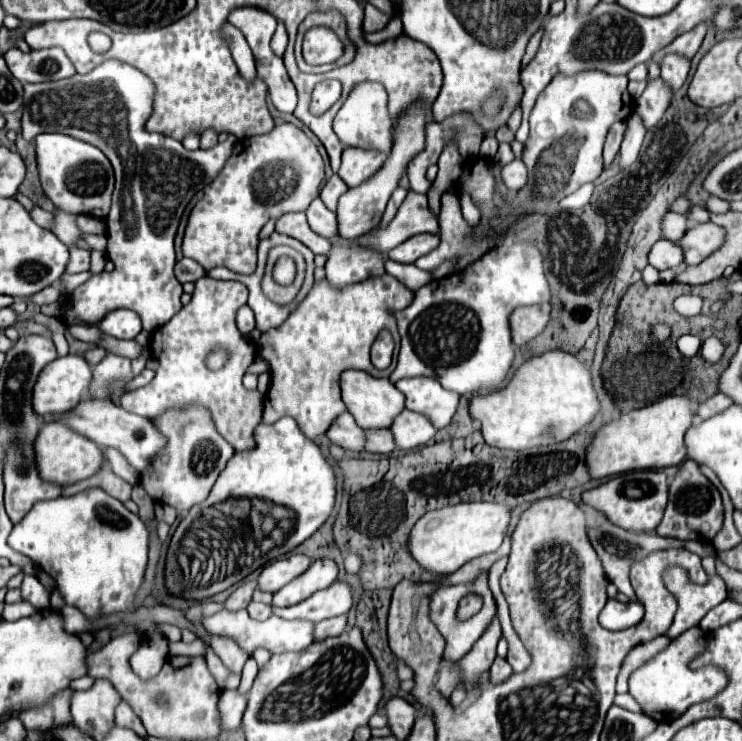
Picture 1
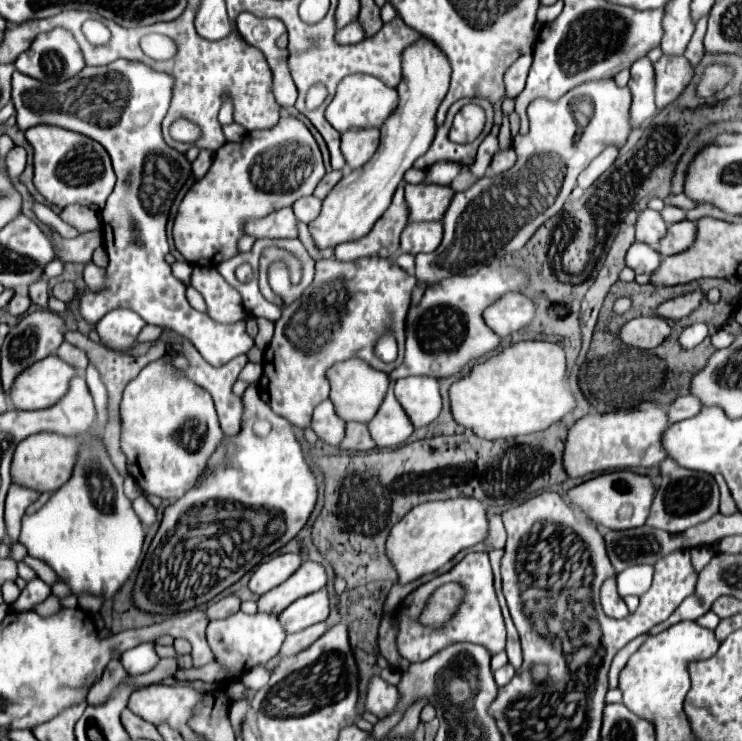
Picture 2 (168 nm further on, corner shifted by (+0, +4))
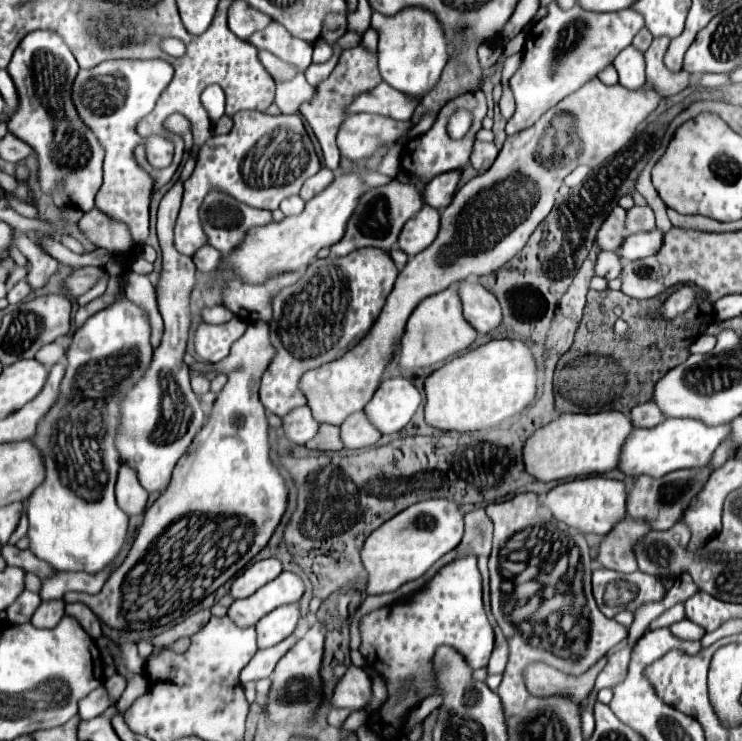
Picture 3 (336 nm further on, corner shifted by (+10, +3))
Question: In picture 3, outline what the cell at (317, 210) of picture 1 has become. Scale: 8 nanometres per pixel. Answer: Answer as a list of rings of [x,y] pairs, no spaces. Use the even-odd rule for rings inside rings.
[[[294,195],[294,197],[284,199],[282,205],[280,205],[280,209],[282,209],[284,215],[300,215],[304,211],[304,205],[306,205],[304,199],[300,195]]]

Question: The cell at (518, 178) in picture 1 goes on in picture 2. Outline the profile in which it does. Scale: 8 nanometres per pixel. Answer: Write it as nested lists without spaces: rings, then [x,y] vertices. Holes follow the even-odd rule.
[[[508,148],[508,150],[500,150],[500,152],[494,154],[490,168],[492,168],[496,174],[500,174],[500,172],[506,172],[506,170],[514,164],[514,160],[516,160],[516,154],[514,154],[512,148]]]

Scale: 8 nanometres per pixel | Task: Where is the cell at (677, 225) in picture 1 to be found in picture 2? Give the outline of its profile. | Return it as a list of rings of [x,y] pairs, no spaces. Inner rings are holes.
[[[642,210],[636,220],[636,240],[648,246],[656,246],[658,240],[666,234],[668,224],[662,220],[656,210]]]

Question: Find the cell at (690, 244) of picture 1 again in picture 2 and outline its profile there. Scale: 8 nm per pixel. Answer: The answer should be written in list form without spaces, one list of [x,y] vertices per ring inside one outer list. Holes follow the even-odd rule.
[[[682,220],[668,226],[668,232],[660,240],[656,250],[660,252],[660,256],[672,256],[686,250],[694,242],[694,238],[696,238],[696,222]]]

